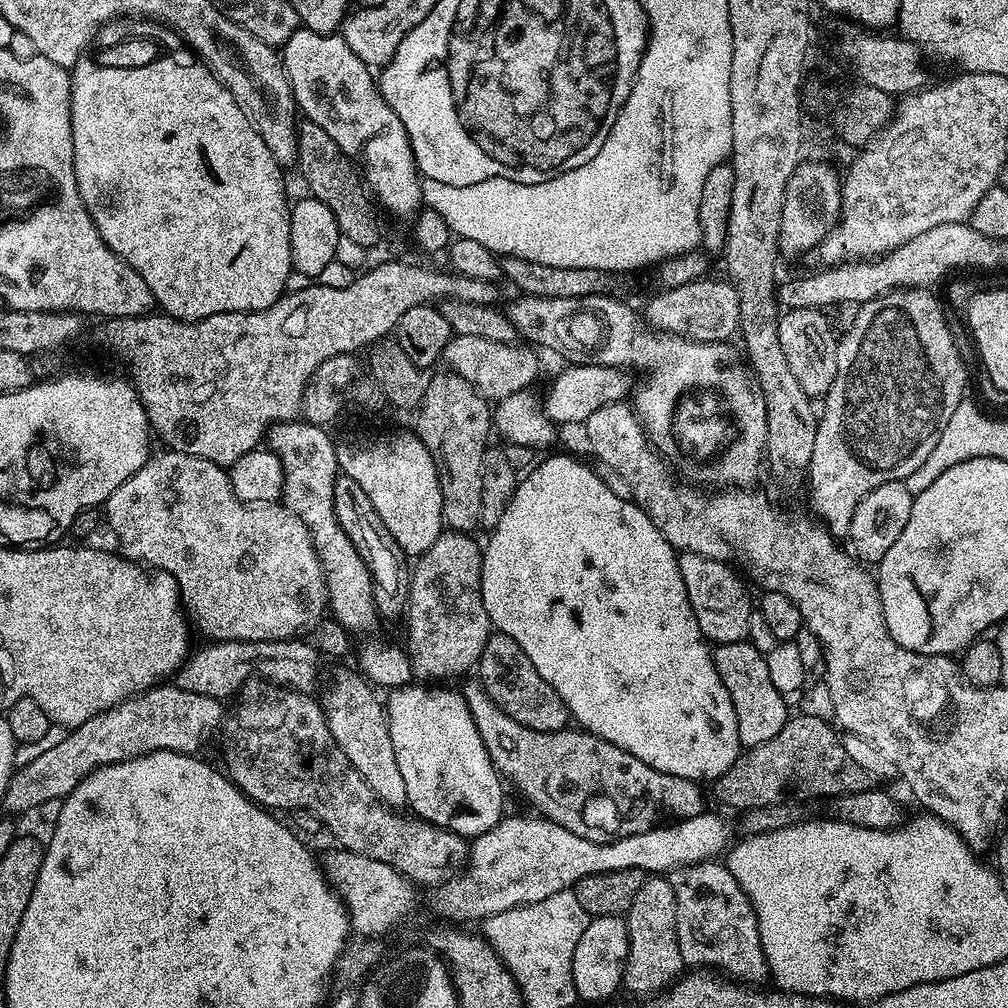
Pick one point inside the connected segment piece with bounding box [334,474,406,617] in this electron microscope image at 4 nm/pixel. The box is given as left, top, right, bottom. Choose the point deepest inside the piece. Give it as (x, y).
(357, 516)

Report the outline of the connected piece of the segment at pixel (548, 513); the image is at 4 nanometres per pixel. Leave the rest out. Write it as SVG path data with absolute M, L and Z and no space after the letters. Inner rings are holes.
M548 456L539 461L527 473L528 476L519 481L514 490L514 494L510 498L510 502L506 506L506 514L502 514L502 518L498 522L498 526L491 529L488 545L485 543L482 548L480 558L480 589L482 590L482 602L486 606L486 614L488 615L489 625L495 631L506 634L510 638L514 638L514 642L518 642L518 646L522 646L522 650L526 654L526 658L530 658L530 662L534 662L534 670L538 670L538 674L542 674L542 678L546 678L550 682L550 686L554 686L554 690L562 698L562 702L566 702L571 719L576 720L581 729L590 732L592 735L602 738L606 742L610 742L614 746L618 746L622 750L626 750L630 754L634 754L634 758L638 758L642 762L646 762L646 766L654 766L654 770L665 772L671 776L678 778L686 778L687 780L695 780L697 782L715 782L719 780L722 774L726 774L726 770L730 770L730 766L734 766L734 762L741 754L740 739L738 738L738 722L734 714L734 706L730 702L730 694L726 694L726 686L722 686L722 678L718 678L718 670L712 661L712 648L709 641L704 639L702 630L698 626L698 618L694 614L694 610L690 606L690 598L686 594L686 582L682 582L682 570L680 569L680 556L677 549L673 548L672 543L662 535L658 530L658 526L654 526L654 522L648 515L641 510L640 505L631 499L623 500L618 498L618 494L614 494L614 490L610 490L610 486L606 486L606 482L596 472L595 467L590 463L583 464L580 460L575 460L572 456Z

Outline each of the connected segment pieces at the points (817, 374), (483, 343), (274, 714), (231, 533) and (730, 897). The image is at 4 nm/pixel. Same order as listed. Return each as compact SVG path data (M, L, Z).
M793 308L785 313L778 320L782 354L786 354L786 362L798 386L802 386L808 396L824 398L835 380L837 333L832 333L825 313L819 308Z
M455 335L444 348L442 358L451 371L470 381L485 399L501 400L532 386L538 374L538 358L533 352L531 347L518 342L506 344L476 335Z
M253 678L240 689L240 705L231 709L224 732L224 764L226 775L245 796L269 809L301 808L318 814L325 829L337 840L341 849L357 852L366 858L386 862L394 866L413 885L432 884L439 886L445 880L455 877L467 865L469 841L439 824L425 824L423 819L407 820L399 811L381 803L370 786L359 776L355 766L347 760L334 738L324 716L324 709L311 695L294 692L287 686L277 686L271 682L261 682Z
M163 450L157 454L149 455L145 462L135 474L110 498L104 501L102 512L108 515L108 524L116 531L116 536L120 539L119 551L127 559L133 562L139 562L152 570L168 572L175 580L176 585L180 587L180 598L182 607L186 613L187 619L191 621L202 635L208 636L209 641L219 642L221 640L291 640L299 637L300 632L315 629L321 620L325 619L329 611L327 578L324 574L323 564L319 560L319 554L316 553L314 542L312 541L312 530L287 509L283 502L242 502L234 494L230 486L230 478L227 471L221 468L219 464L210 462L206 458L198 458L190 454L182 454L171 450Z
M705 862L702 864L690 864L686 868L677 868L671 873L672 889L674 890L674 898L676 899L676 917L678 918L678 948L682 954L685 965L695 966L700 970L715 970L717 973L723 974L725 977L731 978L745 986L763 985L764 979L769 979L770 971L768 968L768 960L764 956L762 948L762 938L758 930L758 918L754 906L750 902L750 898L742 890L742 886L738 886L738 882L734 878L734 874L730 874L730 870L720 862Z

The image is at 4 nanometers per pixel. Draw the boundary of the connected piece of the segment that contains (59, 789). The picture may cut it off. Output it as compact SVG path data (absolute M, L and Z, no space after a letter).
M164 682L145 692L137 692L129 700L118 702L77 728L65 731L62 742L50 746L50 750L34 758L34 762L19 765L6 786L2 804L8 812L28 812L51 800L63 801L95 768L151 752L199 753L204 739L216 727L221 727L226 716L224 707L221 701L182 690L175 682Z

